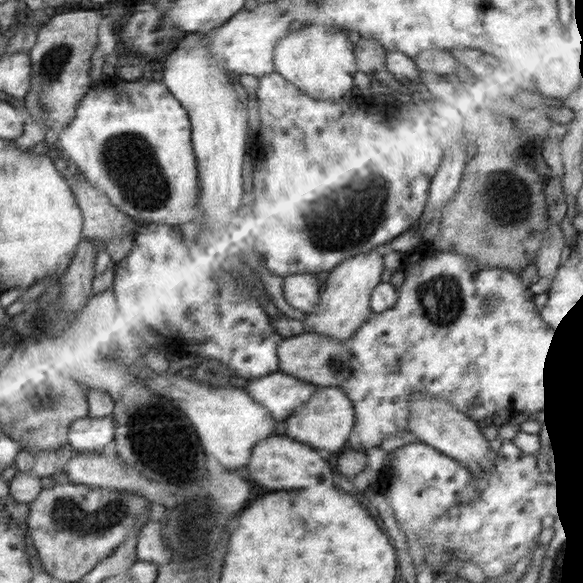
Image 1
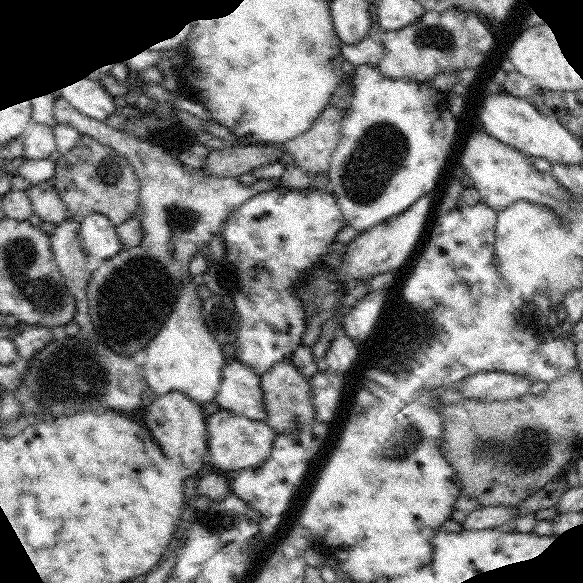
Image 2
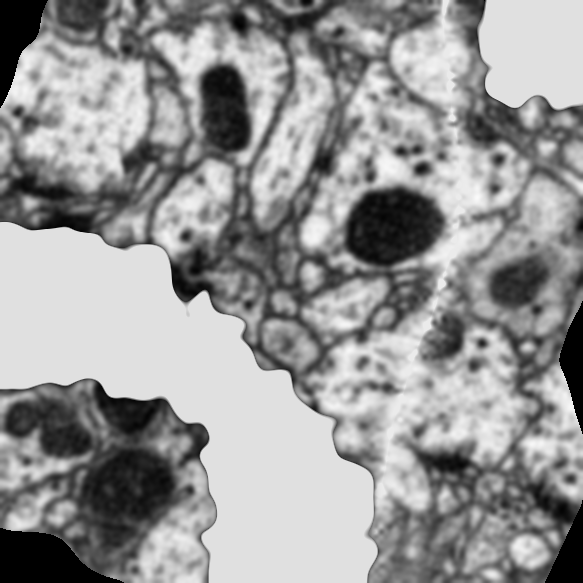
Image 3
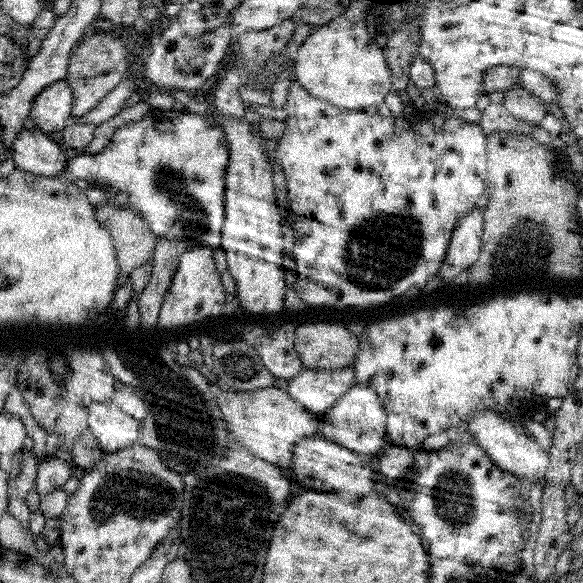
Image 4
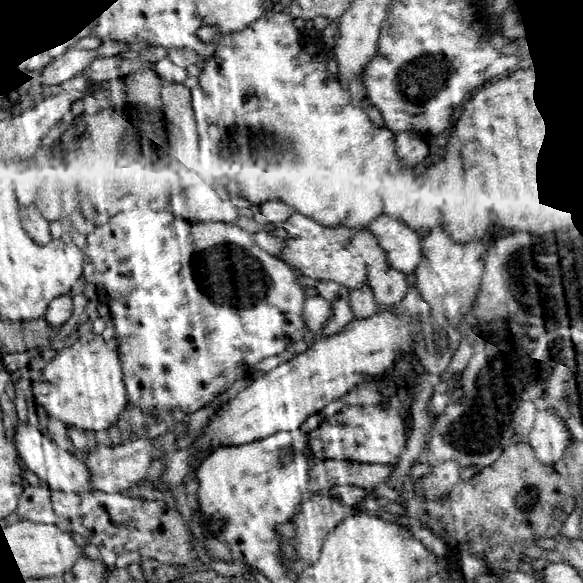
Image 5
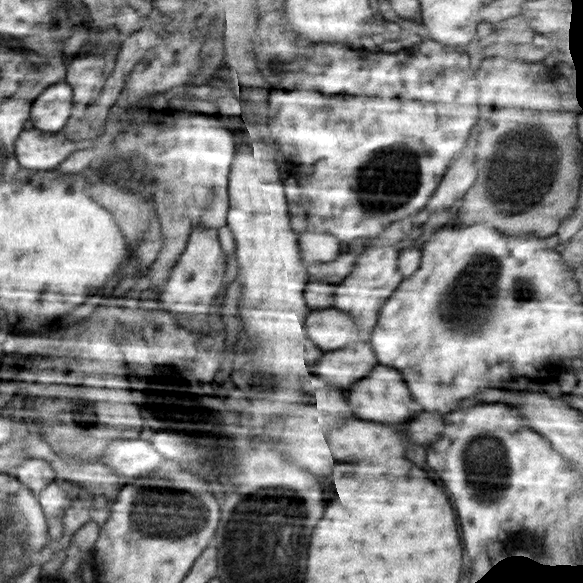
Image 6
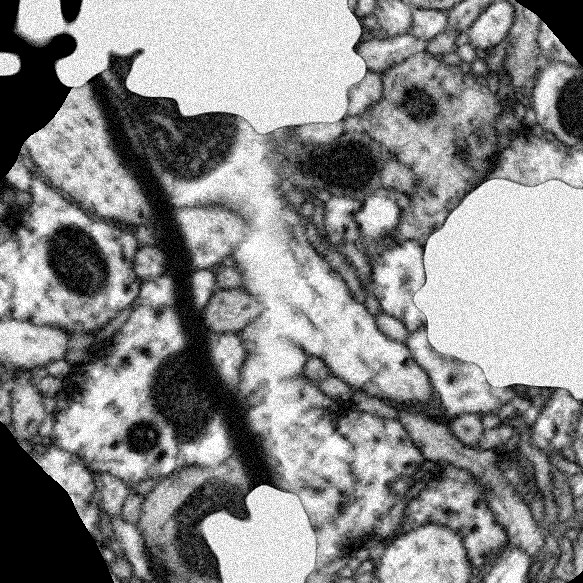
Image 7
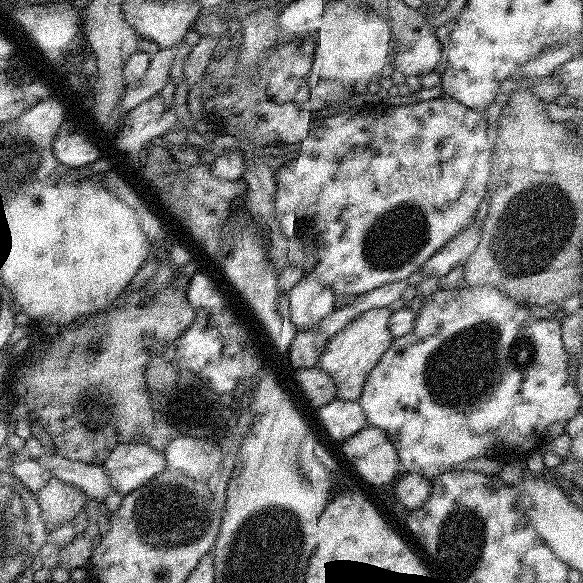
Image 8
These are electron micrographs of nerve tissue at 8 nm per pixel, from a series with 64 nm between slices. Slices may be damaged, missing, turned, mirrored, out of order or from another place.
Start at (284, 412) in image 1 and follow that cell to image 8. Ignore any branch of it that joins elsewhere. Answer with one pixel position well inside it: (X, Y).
(340, 420)

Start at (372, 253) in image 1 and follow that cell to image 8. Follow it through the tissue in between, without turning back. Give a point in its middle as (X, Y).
(353, 352)

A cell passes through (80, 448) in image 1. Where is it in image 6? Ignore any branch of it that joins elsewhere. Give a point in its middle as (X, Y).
(133, 459)

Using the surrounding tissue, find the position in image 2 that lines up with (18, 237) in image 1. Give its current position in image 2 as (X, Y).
(250, 87)

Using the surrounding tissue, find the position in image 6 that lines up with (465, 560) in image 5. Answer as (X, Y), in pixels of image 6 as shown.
(47, 341)

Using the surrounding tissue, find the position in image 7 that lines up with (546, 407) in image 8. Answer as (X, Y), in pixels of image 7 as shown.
(85, 417)

